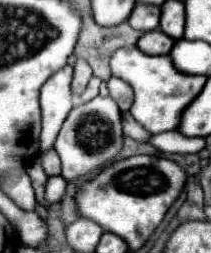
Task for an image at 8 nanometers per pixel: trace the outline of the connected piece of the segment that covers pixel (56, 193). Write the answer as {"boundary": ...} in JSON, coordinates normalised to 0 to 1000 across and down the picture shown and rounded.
{"boundary":[[[232,700],[223,739],[213,739],[213,779],[232,787],[232,802],[280,802],[308,771],[308,708],[299,700]]]}

